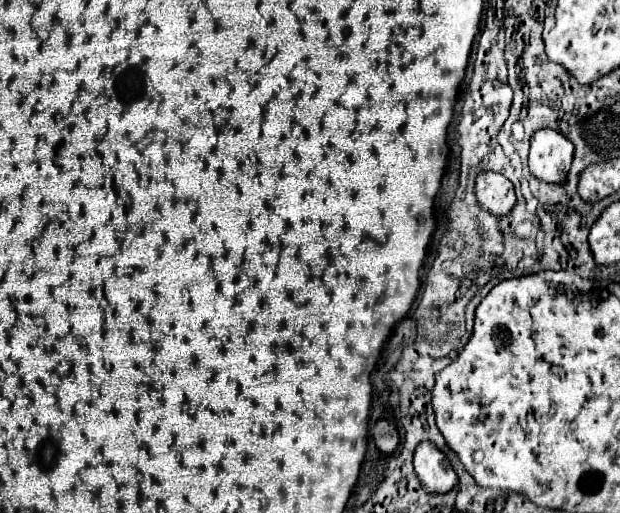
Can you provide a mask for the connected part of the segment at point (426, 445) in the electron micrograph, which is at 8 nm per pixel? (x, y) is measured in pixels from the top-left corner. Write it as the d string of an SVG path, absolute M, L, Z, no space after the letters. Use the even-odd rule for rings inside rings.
M423 441L417 445L413 465L423 487L433 493L447 493L459 483L449 459L431 441Z

